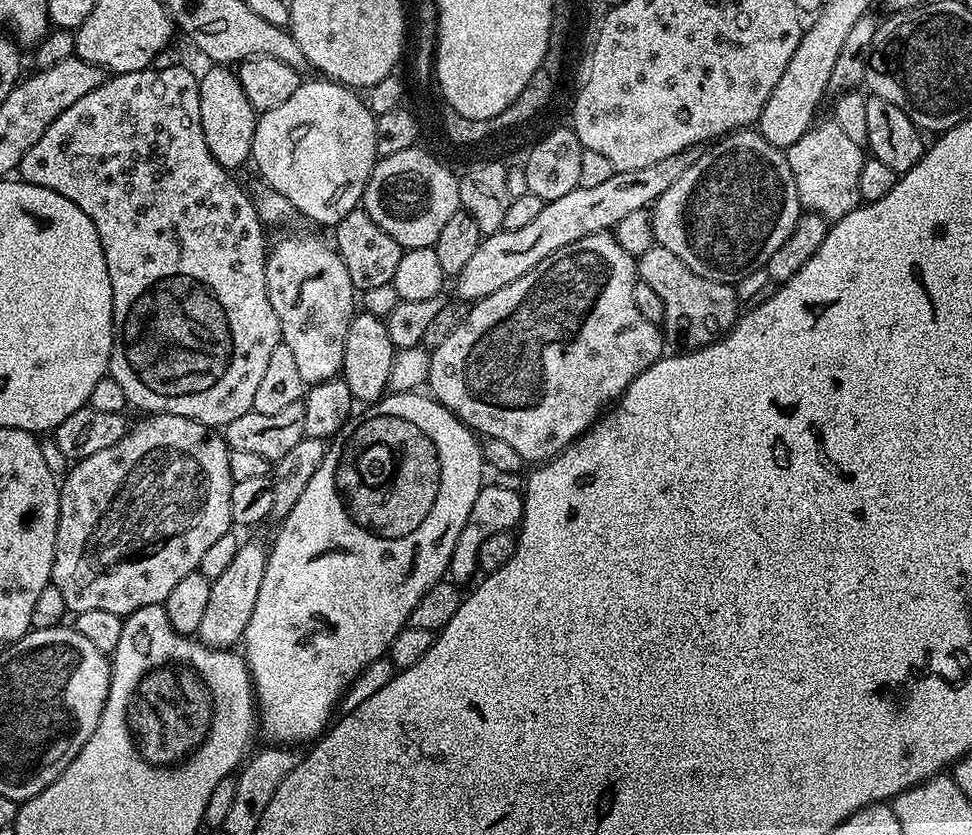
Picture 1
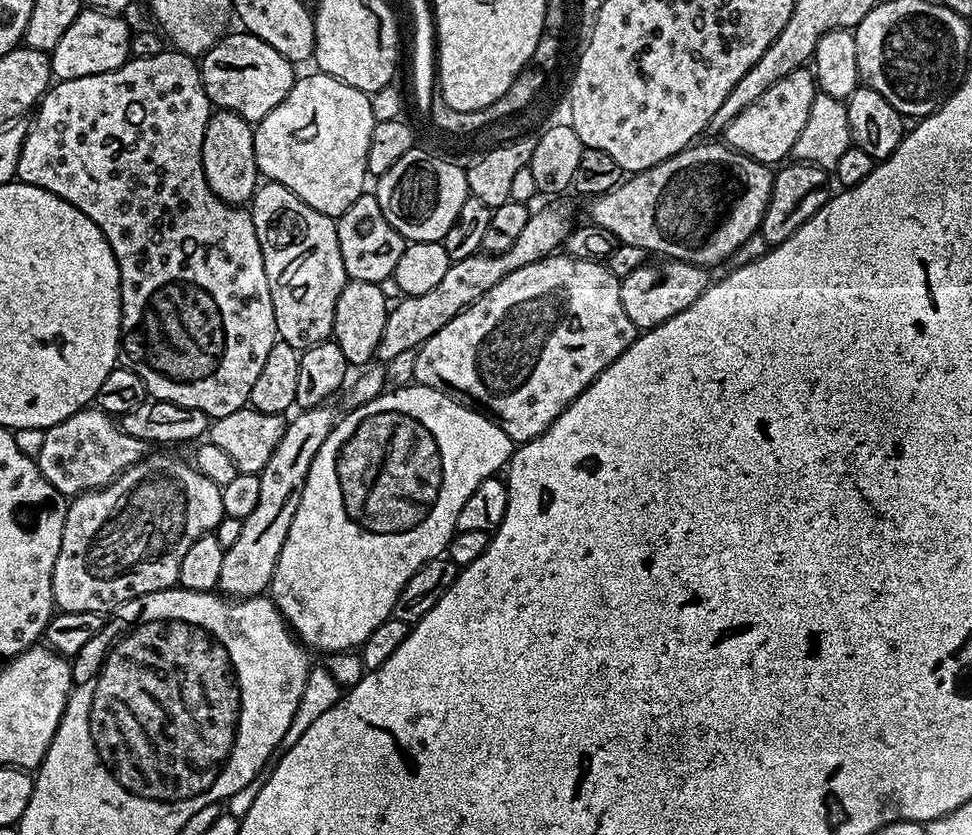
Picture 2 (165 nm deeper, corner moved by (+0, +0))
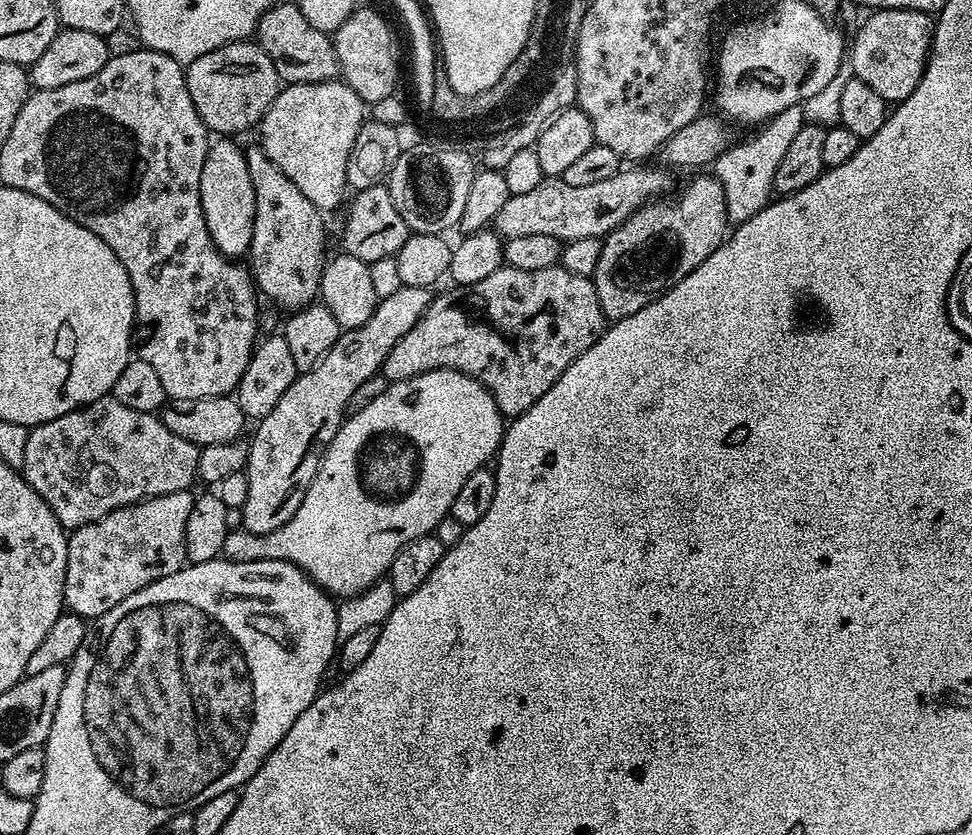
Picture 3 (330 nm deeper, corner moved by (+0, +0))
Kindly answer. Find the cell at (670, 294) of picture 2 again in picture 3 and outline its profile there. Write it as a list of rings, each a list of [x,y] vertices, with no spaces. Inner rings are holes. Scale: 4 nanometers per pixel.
[[[715,175],[696,176],[680,193],[678,192],[675,193],[677,201],[668,200],[672,198],[657,198],[639,208],[615,232],[603,237],[602,254],[598,258],[596,272],[590,279],[596,288],[598,302],[609,321],[630,318],[630,314],[638,314],[638,310],[654,302],[662,293],[669,292],[678,282],[682,282],[682,278],[686,278],[686,274],[690,274],[702,262],[706,262],[706,258],[710,258],[710,254],[714,254],[714,250],[718,250],[729,235],[730,221],[724,191]],[[632,232],[676,232],[676,244],[668,244],[665,248],[643,248],[640,244],[631,244]]]

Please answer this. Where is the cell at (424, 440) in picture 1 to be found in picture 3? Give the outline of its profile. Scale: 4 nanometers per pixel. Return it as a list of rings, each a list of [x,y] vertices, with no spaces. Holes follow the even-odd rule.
[[[439,368],[438,370],[423,372],[409,380],[398,380],[389,383],[388,389],[382,394],[378,394],[378,398],[374,398],[374,402],[370,402],[370,406],[366,406],[360,412],[351,413],[341,424],[332,441],[325,447],[324,454],[320,458],[320,469],[316,472],[315,478],[308,483],[308,489],[302,498],[301,505],[298,506],[298,510],[295,510],[290,520],[281,528],[274,529],[272,533],[266,533],[264,537],[256,536],[254,533],[245,530],[229,532],[224,543],[223,559],[232,560],[235,564],[261,560],[264,556],[264,552],[262,552],[264,543],[268,543],[270,548],[270,552],[268,552],[269,559],[285,560],[294,565],[295,568],[301,568],[329,596],[333,598],[359,596],[371,584],[377,584],[379,580],[387,577],[388,567],[392,565],[396,555],[405,546],[418,538],[435,533],[438,522],[442,522],[442,518],[450,515],[454,506],[454,498],[457,496],[458,490],[462,490],[462,485],[466,482],[466,478],[470,478],[470,474],[474,474],[474,470],[485,467],[497,455],[505,431],[505,417],[501,416],[492,395],[477,380],[470,378],[466,374],[455,372],[449,368]]]

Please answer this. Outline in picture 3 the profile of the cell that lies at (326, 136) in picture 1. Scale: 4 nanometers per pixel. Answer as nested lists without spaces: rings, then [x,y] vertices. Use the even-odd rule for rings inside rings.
[[[339,79],[321,84],[290,84],[281,87],[270,110],[266,110],[260,121],[258,144],[270,162],[310,198],[314,207],[336,208],[343,202],[348,188],[346,158],[350,158],[350,146],[354,146],[354,138],[358,138],[358,130],[365,119],[364,100]]]

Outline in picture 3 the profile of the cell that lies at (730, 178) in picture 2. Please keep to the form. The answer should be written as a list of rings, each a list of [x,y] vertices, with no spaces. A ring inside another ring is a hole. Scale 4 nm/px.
[[[648,166],[625,167],[614,174],[614,178],[605,178],[590,186],[570,186],[563,178],[545,178],[534,186],[534,190],[512,196],[506,206],[498,210],[495,231],[504,238],[518,238],[521,234],[550,234],[550,238],[558,238],[562,242],[583,236],[603,238],[623,226],[639,208],[673,191],[671,171],[660,166],[644,167]]]

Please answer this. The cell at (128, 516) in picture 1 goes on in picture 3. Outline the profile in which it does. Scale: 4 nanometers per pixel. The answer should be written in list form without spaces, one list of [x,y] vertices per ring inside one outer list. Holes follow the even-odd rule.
[[[191,491],[151,496],[139,504],[106,514],[95,524],[71,529],[66,554],[64,603],[67,611],[85,618],[104,616],[118,602],[130,598],[150,582],[185,567],[186,518],[190,518]]]

